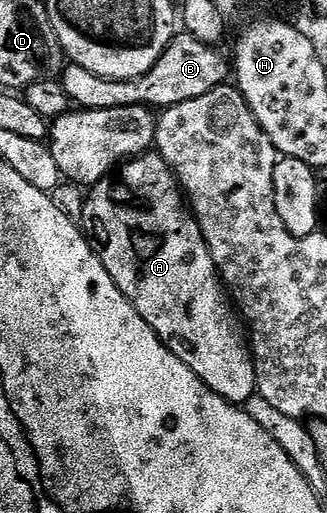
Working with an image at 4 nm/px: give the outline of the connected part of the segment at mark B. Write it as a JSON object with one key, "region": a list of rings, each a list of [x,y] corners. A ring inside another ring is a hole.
{"region":[[[182,31],[174,36],[152,71],[136,79],[108,79],[70,63],[62,70],[60,80],[64,91],[79,110],[109,111],[112,108],[145,105],[150,110],[161,111],[171,109],[176,103],[188,103],[188,99],[197,99],[199,95],[208,95],[208,91],[227,84],[232,65],[222,51],[213,45],[200,43],[200,39]]]}

